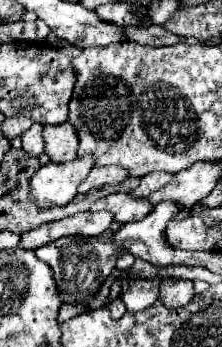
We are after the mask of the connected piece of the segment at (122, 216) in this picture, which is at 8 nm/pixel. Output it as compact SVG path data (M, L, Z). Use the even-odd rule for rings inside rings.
M109 194L107 198L97 200L91 206L91 212L99 212L99 210L107 210L113 214L113 220L119 224L131 222L131 220L141 220L143 216L147 216L151 212L151 204L147 200L137 200L129 194Z

